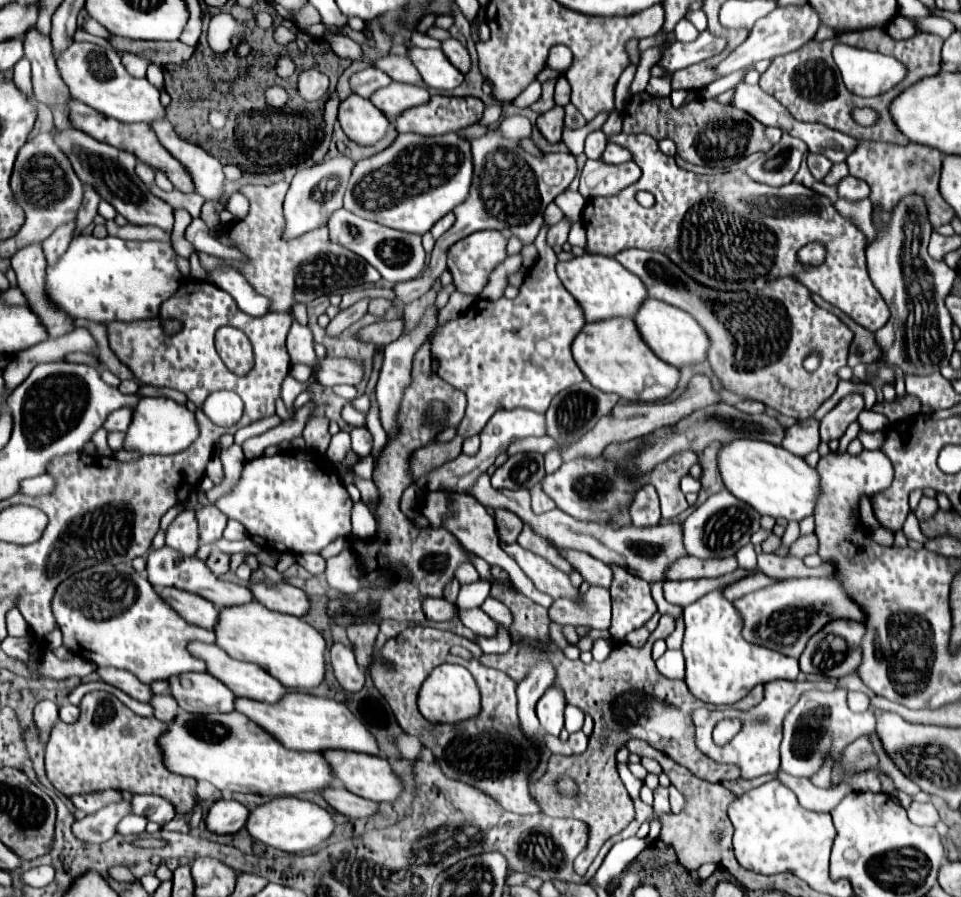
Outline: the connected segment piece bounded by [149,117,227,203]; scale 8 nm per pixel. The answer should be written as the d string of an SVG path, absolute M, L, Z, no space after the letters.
M155 119L149 123L155 131L159 143L185 167L191 175L195 191L205 199L221 199L227 203L227 197L221 193L223 187L223 165L205 153L201 147L179 139L167 119Z

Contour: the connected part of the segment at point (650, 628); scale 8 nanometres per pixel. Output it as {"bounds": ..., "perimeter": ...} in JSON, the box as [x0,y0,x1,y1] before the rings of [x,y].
{"bounds":[625,613,659,647],"perimeter":[[[655,613],[655,615],[651,617],[651,621],[649,621],[647,625],[643,625],[641,629],[631,631],[631,635],[627,635],[627,637],[625,637],[625,641],[627,641],[627,643],[631,643],[633,647],[643,647],[643,645],[645,645],[645,641],[649,639],[649,635],[655,631],[657,623],[659,623],[659,613]]]}

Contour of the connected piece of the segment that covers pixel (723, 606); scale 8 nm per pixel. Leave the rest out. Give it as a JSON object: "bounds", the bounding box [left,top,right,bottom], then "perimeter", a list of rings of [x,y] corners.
{"bounds":[685,591,793,705],"perimeter":[[[711,591],[703,595],[703,599],[697,599],[685,607],[685,683],[697,699],[711,705],[733,705],[743,699],[757,683],[793,679],[793,659],[747,643],[741,637],[741,627],[743,623],[735,607],[723,597],[721,591]]]}

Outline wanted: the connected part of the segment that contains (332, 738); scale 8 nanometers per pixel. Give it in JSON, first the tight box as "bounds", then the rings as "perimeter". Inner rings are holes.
{"bounds":[235,691,379,755],"perimeter":[[[299,691],[285,693],[277,703],[263,703],[245,697],[235,699],[235,711],[247,715],[253,723],[257,723],[263,731],[269,731],[273,739],[285,743],[295,751],[327,751],[327,749],[345,749],[357,753],[377,755],[379,749],[375,747],[375,737],[351,715],[351,711],[333,699],[315,697]]]}

